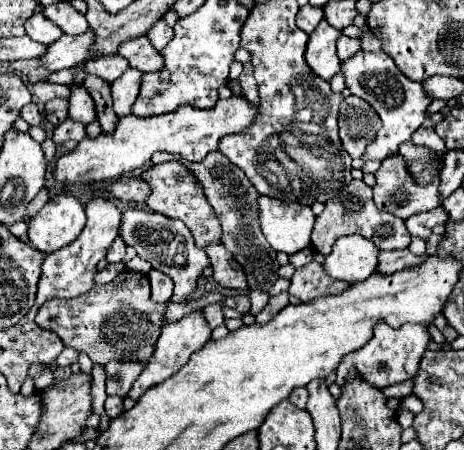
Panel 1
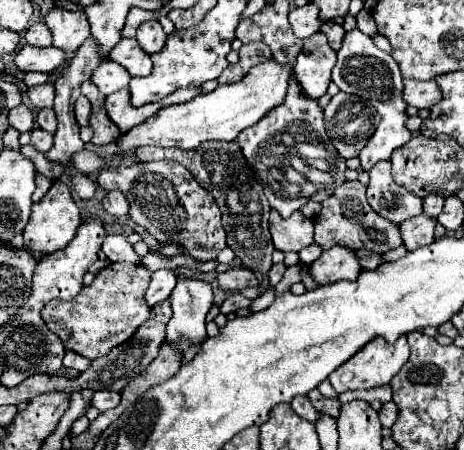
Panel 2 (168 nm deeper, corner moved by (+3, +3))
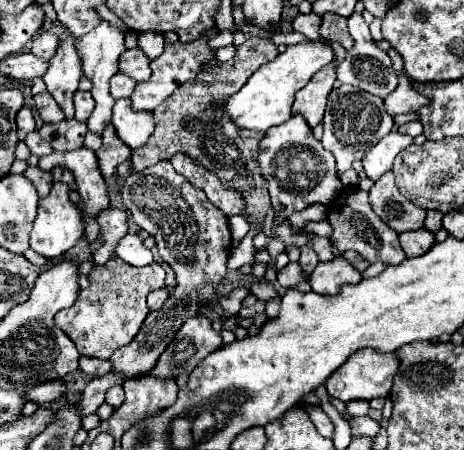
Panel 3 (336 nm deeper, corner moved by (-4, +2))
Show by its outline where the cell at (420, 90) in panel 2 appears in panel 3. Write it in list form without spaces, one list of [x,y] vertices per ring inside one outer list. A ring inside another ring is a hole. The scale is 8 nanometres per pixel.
[[[402,74],[398,78],[396,90],[384,100],[384,110],[390,116],[398,116],[398,114],[406,114],[406,112],[416,112],[424,104],[428,104],[428,98],[424,98],[418,90],[414,90],[410,86],[410,80],[406,78],[406,74]]]

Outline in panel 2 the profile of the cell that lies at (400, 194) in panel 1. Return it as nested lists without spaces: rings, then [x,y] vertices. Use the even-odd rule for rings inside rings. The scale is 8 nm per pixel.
[[[379,161],[369,169],[369,185],[367,185],[367,199],[369,205],[391,223],[401,223],[409,217],[423,213],[423,199],[401,189],[393,181],[391,175],[391,161]]]

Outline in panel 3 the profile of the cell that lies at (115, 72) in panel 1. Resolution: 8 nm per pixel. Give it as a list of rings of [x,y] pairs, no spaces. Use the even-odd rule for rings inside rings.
[[[118,72],[112,80],[110,80],[110,94],[118,100],[118,98],[130,98],[132,90],[134,90],[136,82],[132,82],[132,78],[128,78],[126,74]]]

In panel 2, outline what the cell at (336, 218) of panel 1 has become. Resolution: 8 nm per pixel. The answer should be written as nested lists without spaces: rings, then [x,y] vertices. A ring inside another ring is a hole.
[[[345,181],[321,205],[323,209],[319,215],[313,217],[313,221],[315,221],[315,243],[321,245],[323,249],[329,249],[333,245],[347,245],[353,249],[365,247],[375,253],[387,253],[389,249],[395,249],[403,243],[399,227],[393,225],[391,221],[385,221],[371,209],[365,197],[365,185],[361,185],[359,181]]]

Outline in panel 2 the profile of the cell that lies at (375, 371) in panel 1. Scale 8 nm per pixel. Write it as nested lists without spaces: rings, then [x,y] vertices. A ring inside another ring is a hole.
[[[401,335],[395,345],[389,345],[383,337],[375,337],[373,341],[369,341],[369,345],[365,345],[365,349],[361,349],[361,353],[355,353],[345,365],[341,365],[339,369],[335,369],[329,375],[329,381],[331,381],[331,385],[333,385],[333,389],[337,393],[387,385],[397,375],[397,371],[401,369],[401,365],[405,365],[407,359],[409,359],[407,335]]]

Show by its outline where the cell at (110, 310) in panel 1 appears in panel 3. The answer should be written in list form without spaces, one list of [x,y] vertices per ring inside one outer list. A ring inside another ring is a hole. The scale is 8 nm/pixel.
[[[112,258],[104,266],[94,266],[88,280],[90,286],[78,294],[76,304],[60,310],[54,320],[56,326],[76,344],[82,356],[108,360],[114,350],[134,340],[144,318],[148,316],[146,296],[164,286],[164,268],[156,262],[136,268],[126,264],[122,258]]]

